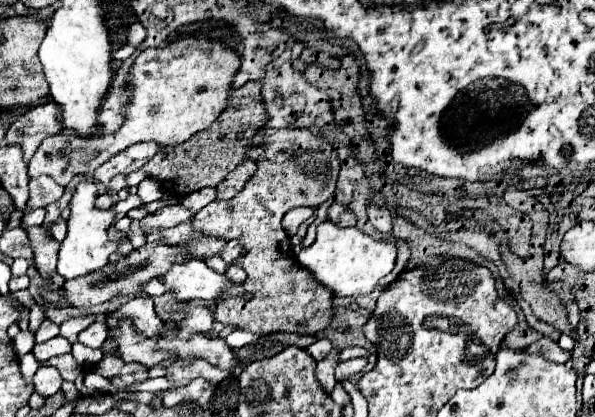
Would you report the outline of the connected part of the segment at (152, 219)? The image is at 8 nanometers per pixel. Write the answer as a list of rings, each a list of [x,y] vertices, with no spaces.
[[[176,204],[176,206],[168,206],[164,210],[158,210],[156,214],[148,214],[142,220],[142,230],[150,232],[156,226],[160,226],[160,228],[172,228],[172,226],[178,226],[182,222],[190,222],[192,218],[194,218],[192,212],[188,212],[182,204]]]

